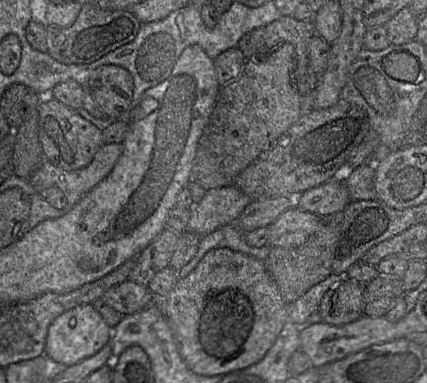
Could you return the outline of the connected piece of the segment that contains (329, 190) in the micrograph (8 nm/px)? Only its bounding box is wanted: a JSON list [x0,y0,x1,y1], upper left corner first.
[295,177,350,217]

